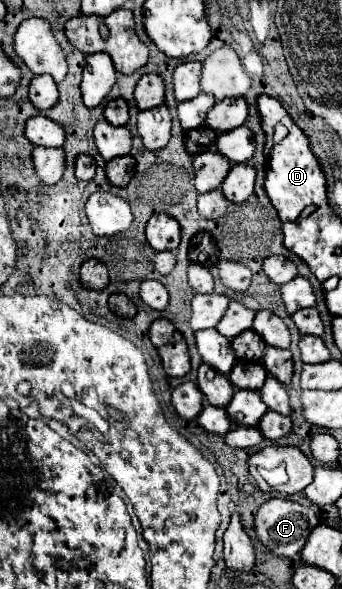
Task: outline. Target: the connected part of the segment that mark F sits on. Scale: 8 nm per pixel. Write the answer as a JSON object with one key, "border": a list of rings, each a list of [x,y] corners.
{"border":[[[273,498],[265,502],[257,514],[255,514],[255,526],[257,526],[257,538],[277,556],[289,556],[295,558],[301,554],[301,548],[305,546],[305,540],[309,538],[309,532],[321,524],[319,514],[311,506],[303,506],[293,500],[285,498]]]}

